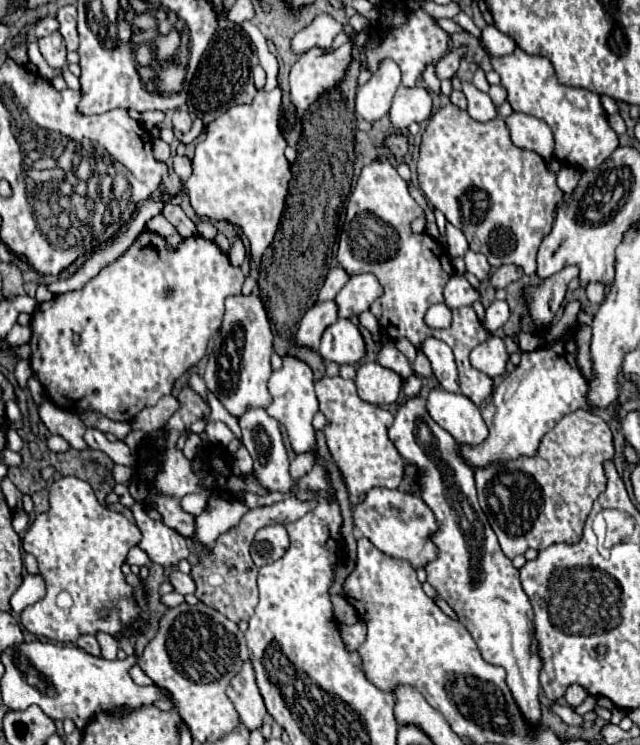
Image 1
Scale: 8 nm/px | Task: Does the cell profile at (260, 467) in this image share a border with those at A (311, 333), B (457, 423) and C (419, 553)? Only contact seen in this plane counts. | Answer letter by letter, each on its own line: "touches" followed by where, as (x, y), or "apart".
A: apart
B: apart
C: apart

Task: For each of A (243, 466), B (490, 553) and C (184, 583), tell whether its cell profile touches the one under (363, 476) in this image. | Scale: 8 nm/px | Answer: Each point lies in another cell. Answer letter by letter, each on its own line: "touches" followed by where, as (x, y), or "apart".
A: apart
B: touches (392, 441)
C: apart

